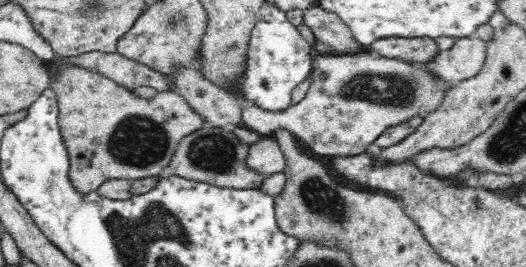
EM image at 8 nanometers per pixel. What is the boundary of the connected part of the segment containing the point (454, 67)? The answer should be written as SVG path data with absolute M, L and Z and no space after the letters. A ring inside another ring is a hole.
M477 36L457 37L449 50L439 51L437 56L425 65L426 70L438 80L449 84L473 78L484 65L486 57L486 42Z

